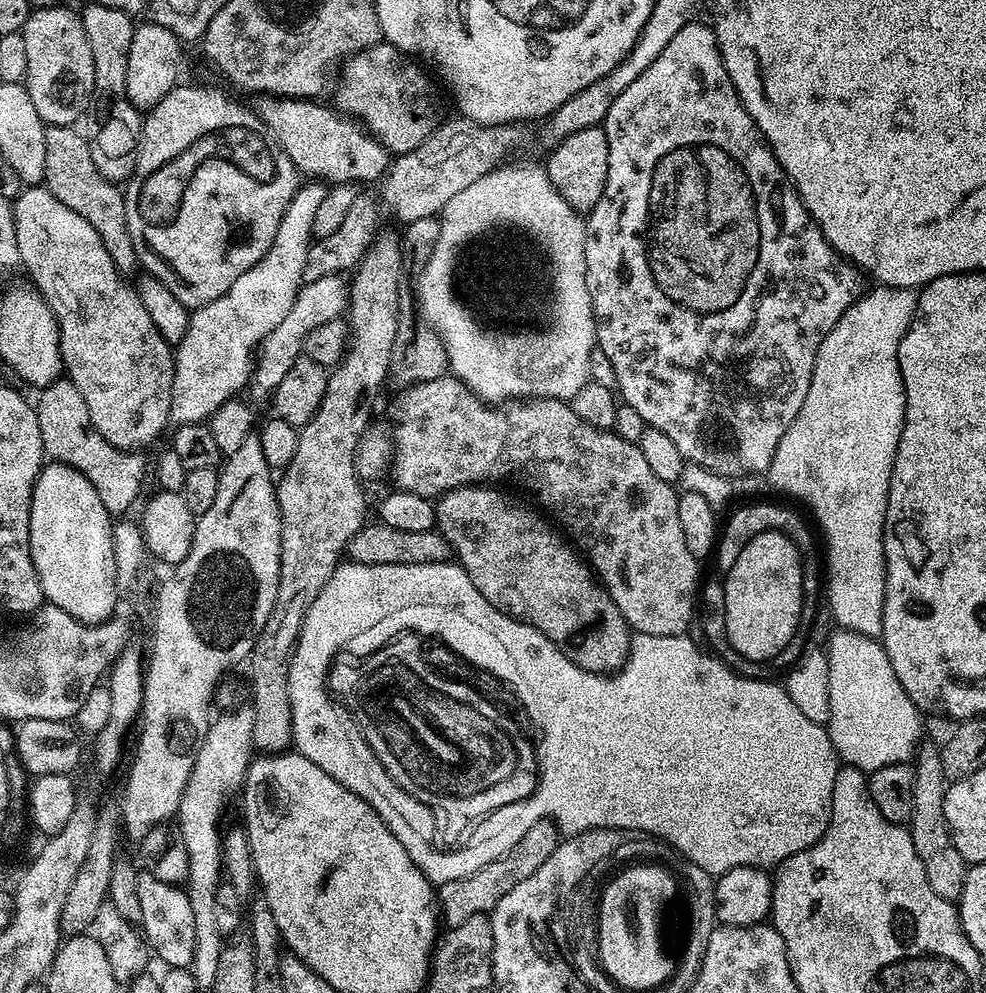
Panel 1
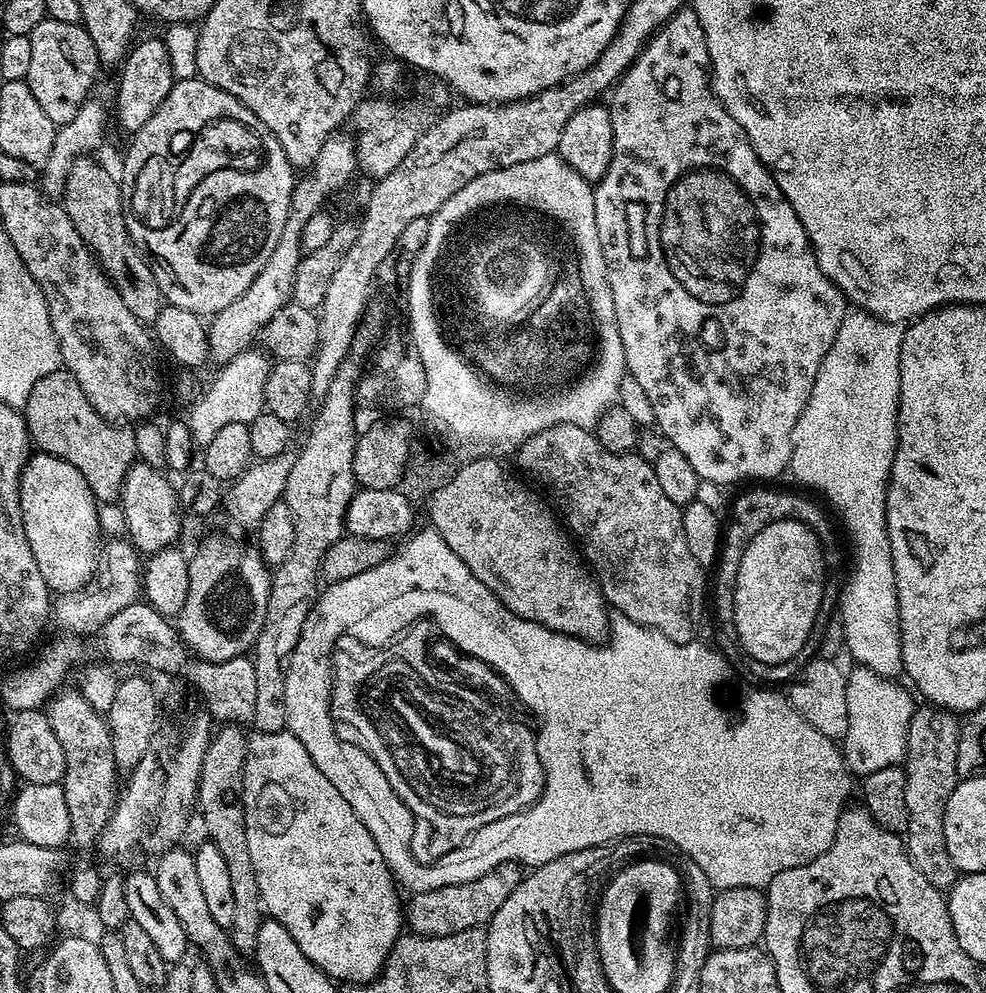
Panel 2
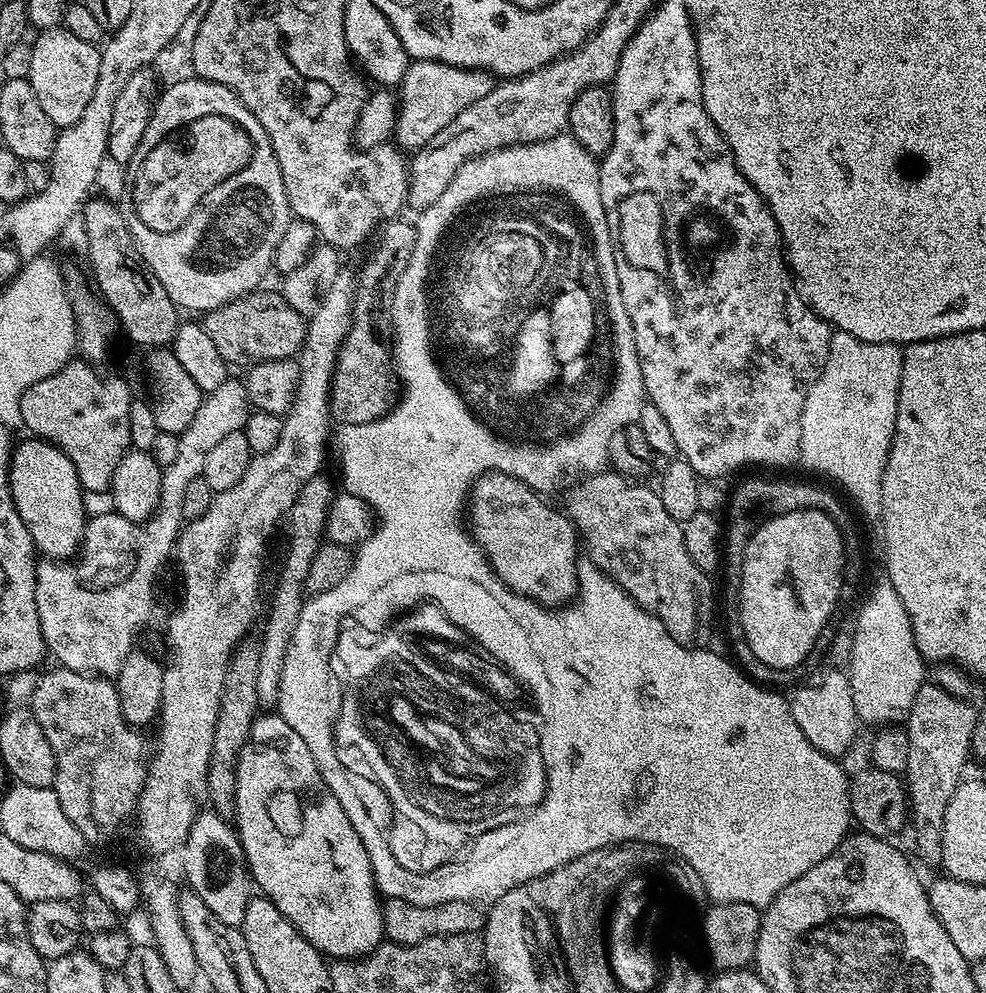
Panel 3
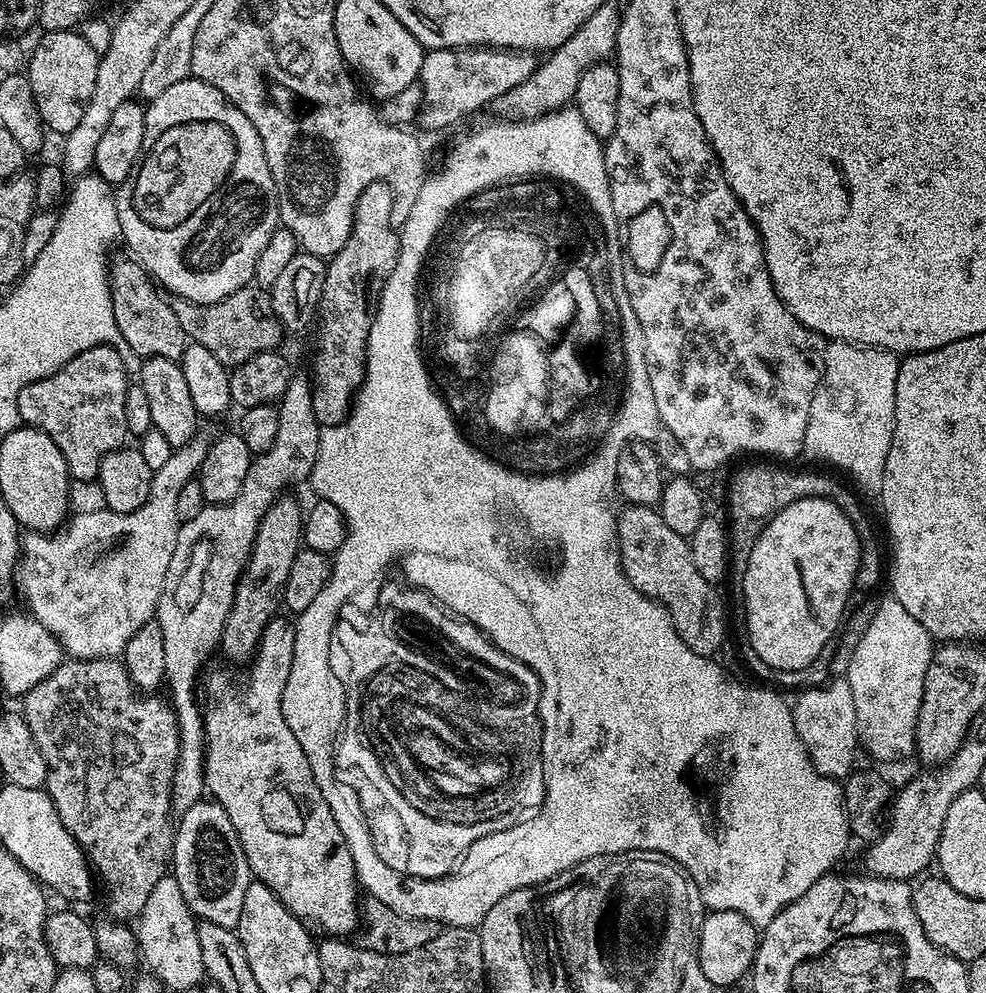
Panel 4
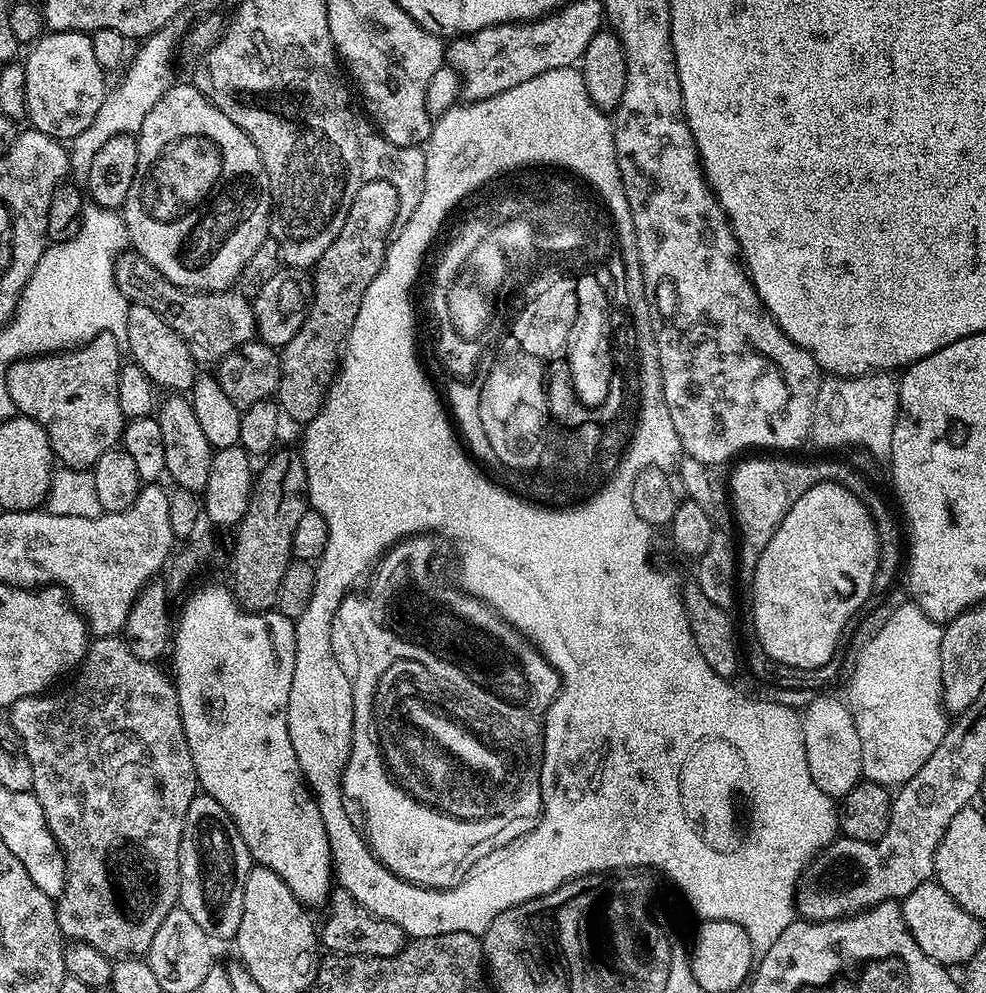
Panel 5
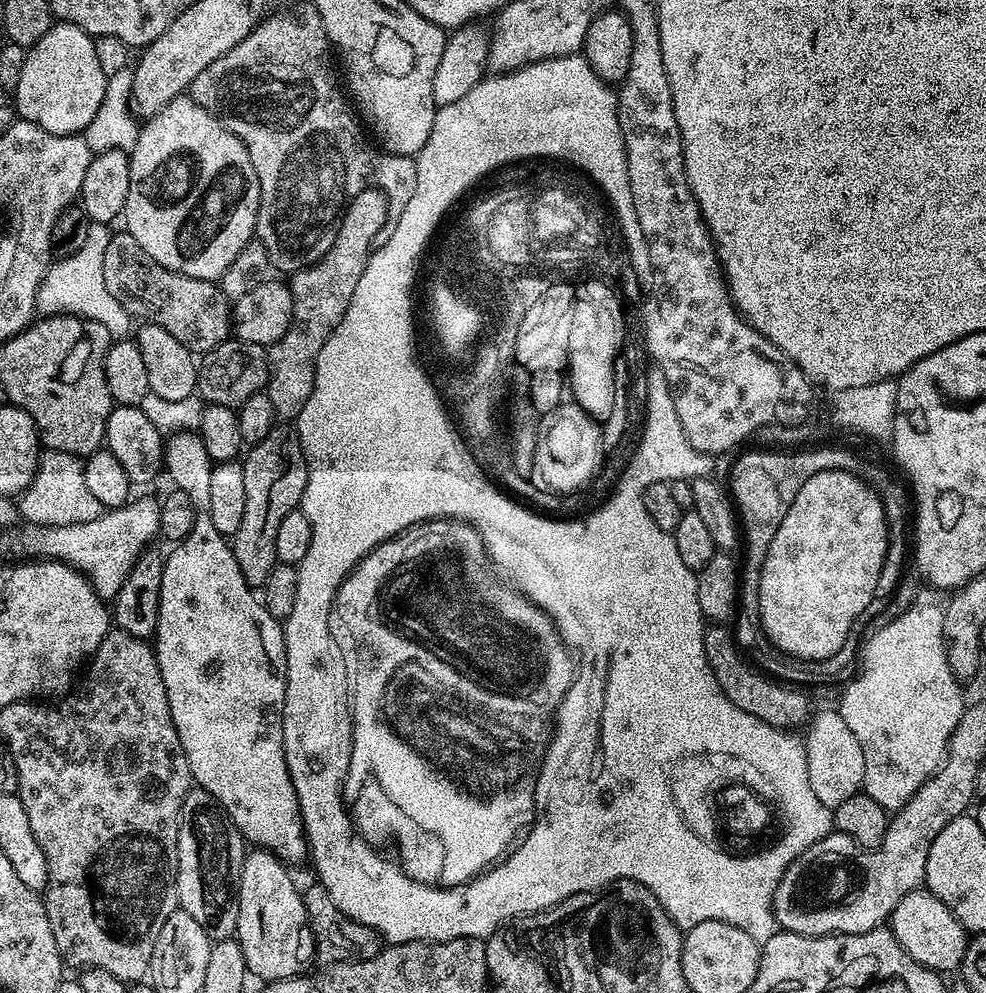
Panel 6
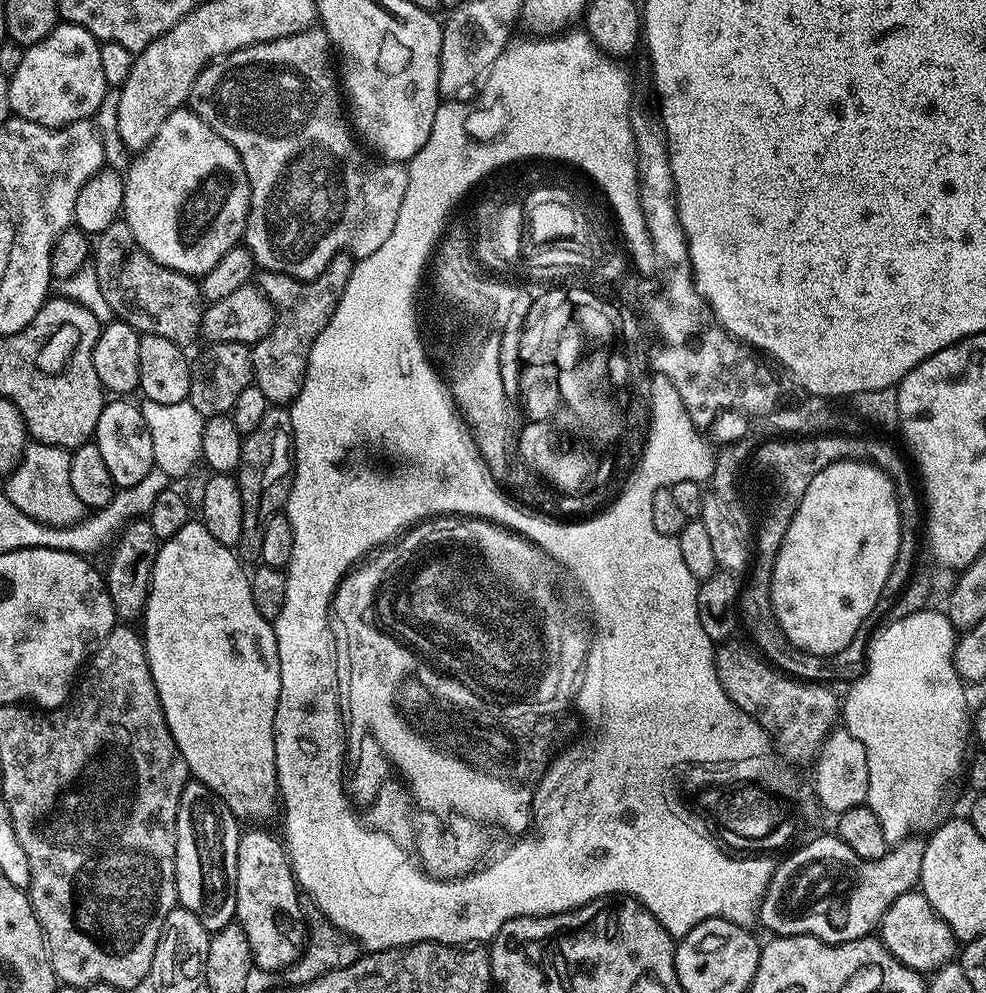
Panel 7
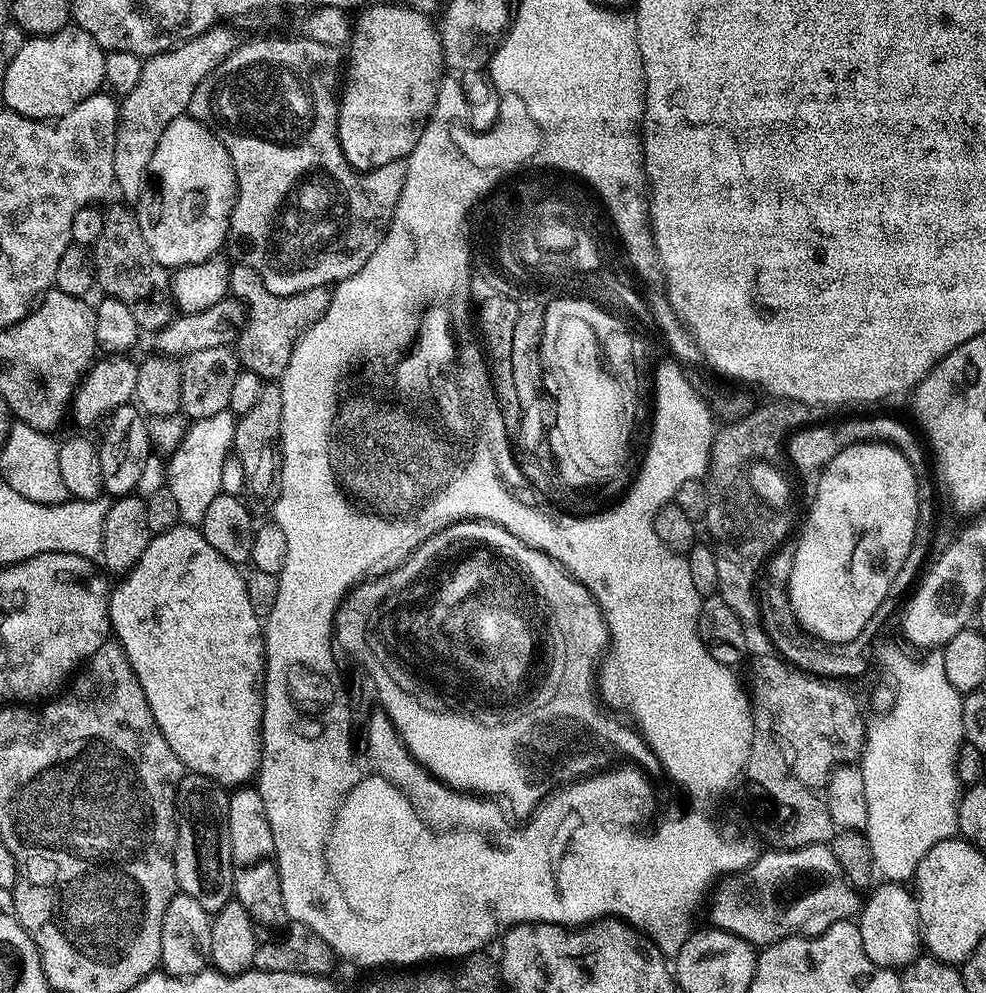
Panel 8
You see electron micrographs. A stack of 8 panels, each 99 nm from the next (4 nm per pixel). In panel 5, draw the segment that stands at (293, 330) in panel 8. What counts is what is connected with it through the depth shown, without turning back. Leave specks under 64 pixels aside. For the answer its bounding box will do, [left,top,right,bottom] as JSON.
[275,180,400,426]

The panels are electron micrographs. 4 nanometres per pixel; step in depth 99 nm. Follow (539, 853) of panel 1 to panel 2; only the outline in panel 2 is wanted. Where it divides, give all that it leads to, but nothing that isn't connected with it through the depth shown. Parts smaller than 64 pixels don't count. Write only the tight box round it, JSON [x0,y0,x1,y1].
[406,862,521,938]

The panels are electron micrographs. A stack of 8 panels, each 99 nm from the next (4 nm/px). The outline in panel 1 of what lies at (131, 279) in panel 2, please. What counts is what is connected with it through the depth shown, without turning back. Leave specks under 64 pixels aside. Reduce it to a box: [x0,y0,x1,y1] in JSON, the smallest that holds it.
[43,124,138,274]

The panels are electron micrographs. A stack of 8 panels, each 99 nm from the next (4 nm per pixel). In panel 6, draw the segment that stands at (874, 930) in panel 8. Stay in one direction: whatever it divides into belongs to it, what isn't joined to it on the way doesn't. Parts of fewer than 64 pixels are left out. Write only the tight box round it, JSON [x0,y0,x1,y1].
[890,890,970,974]

